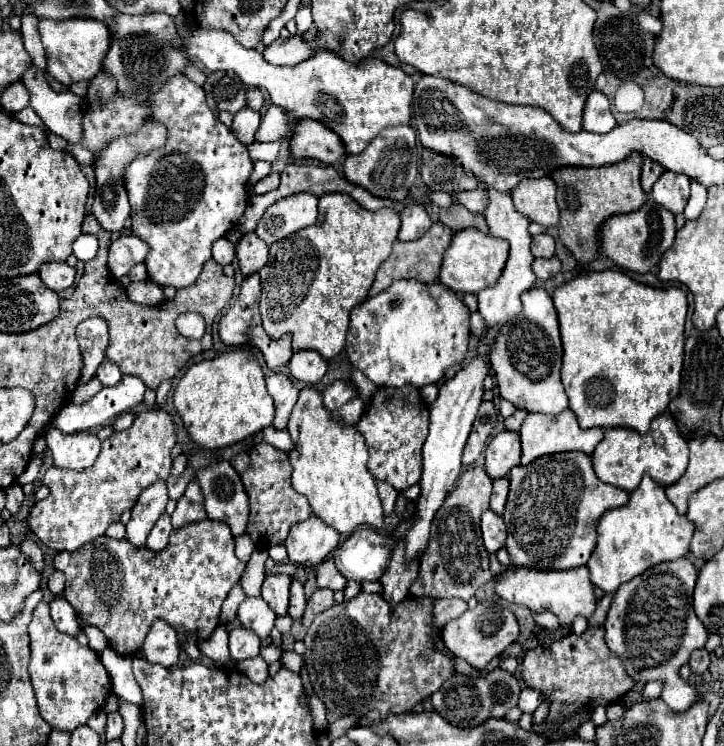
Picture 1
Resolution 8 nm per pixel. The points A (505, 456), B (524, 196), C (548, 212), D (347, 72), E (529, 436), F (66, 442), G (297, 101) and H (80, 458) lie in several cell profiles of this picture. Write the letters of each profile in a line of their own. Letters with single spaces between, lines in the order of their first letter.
A
B C
D G
E
F H

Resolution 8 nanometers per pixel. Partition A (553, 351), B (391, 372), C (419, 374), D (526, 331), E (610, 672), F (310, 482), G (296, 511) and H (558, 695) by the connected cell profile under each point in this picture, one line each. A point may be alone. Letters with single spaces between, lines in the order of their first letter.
A D
B C
E H
F
G

